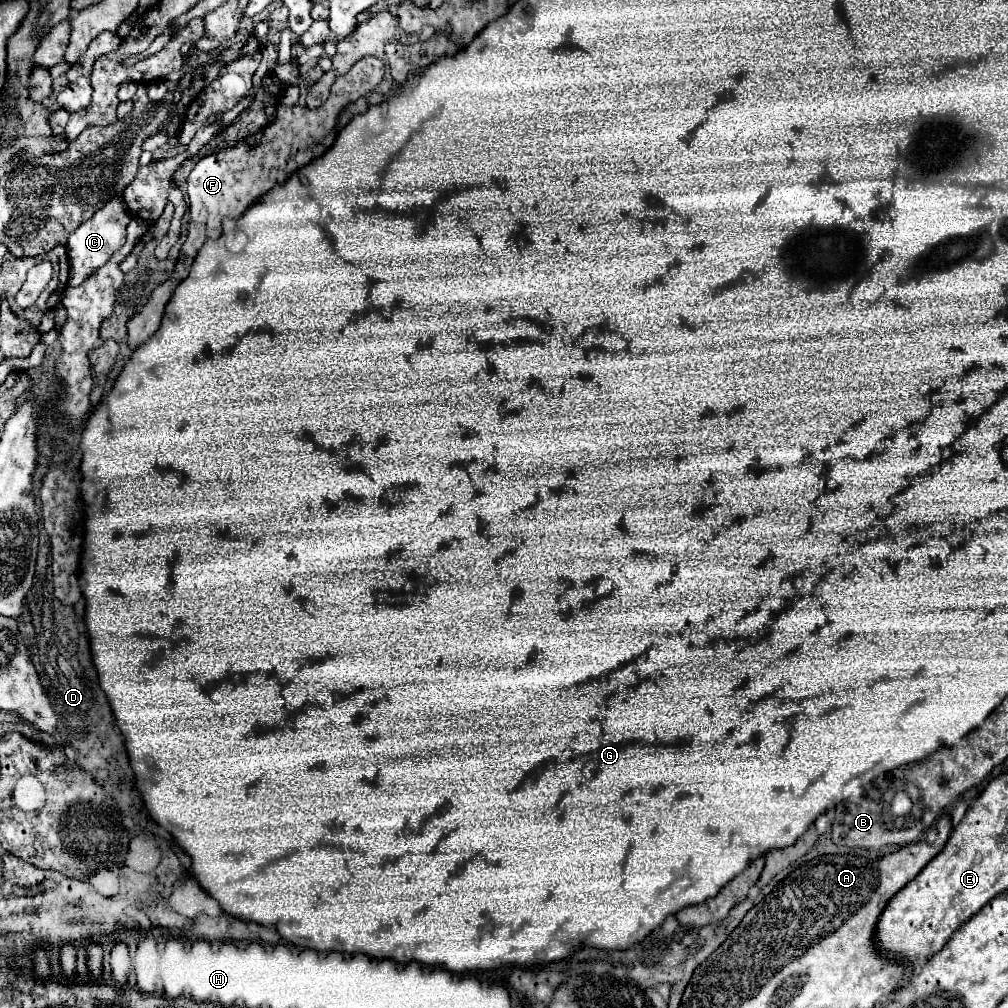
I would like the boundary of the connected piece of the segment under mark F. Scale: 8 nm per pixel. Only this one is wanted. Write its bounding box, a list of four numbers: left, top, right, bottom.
[127,58,385,352]

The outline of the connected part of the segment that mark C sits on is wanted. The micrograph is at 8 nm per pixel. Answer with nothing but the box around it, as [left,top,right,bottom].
[67,198,131,286]

